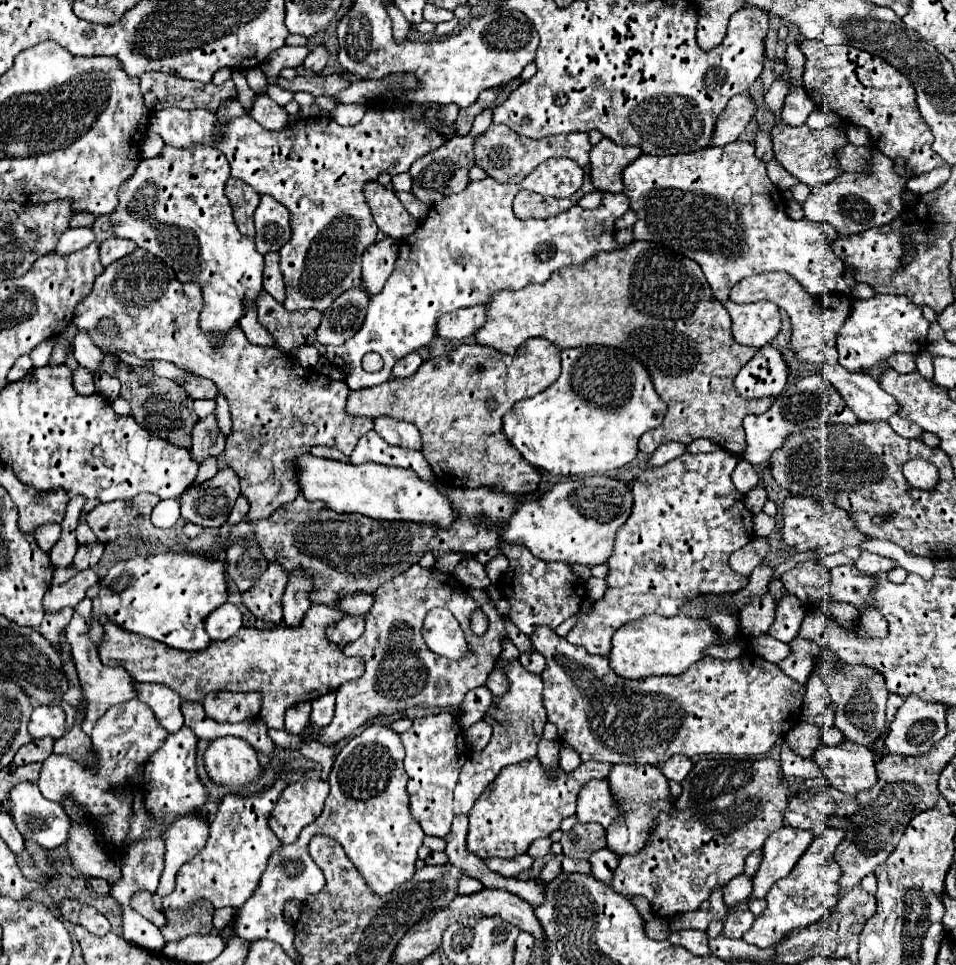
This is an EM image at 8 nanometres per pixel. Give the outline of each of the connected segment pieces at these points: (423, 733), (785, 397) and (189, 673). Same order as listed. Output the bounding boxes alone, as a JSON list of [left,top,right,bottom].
[[401,712,469,838],[743,374,859,464],[99,594,375,729]]

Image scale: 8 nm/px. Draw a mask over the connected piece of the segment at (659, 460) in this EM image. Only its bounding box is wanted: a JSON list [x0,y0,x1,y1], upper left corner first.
[649,442,687,466]

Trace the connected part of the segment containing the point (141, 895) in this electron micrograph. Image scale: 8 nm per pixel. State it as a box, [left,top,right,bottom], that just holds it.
[131,890,165,926]

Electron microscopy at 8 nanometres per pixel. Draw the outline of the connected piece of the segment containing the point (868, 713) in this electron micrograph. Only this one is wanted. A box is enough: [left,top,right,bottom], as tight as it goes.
[827,666,889,748]

